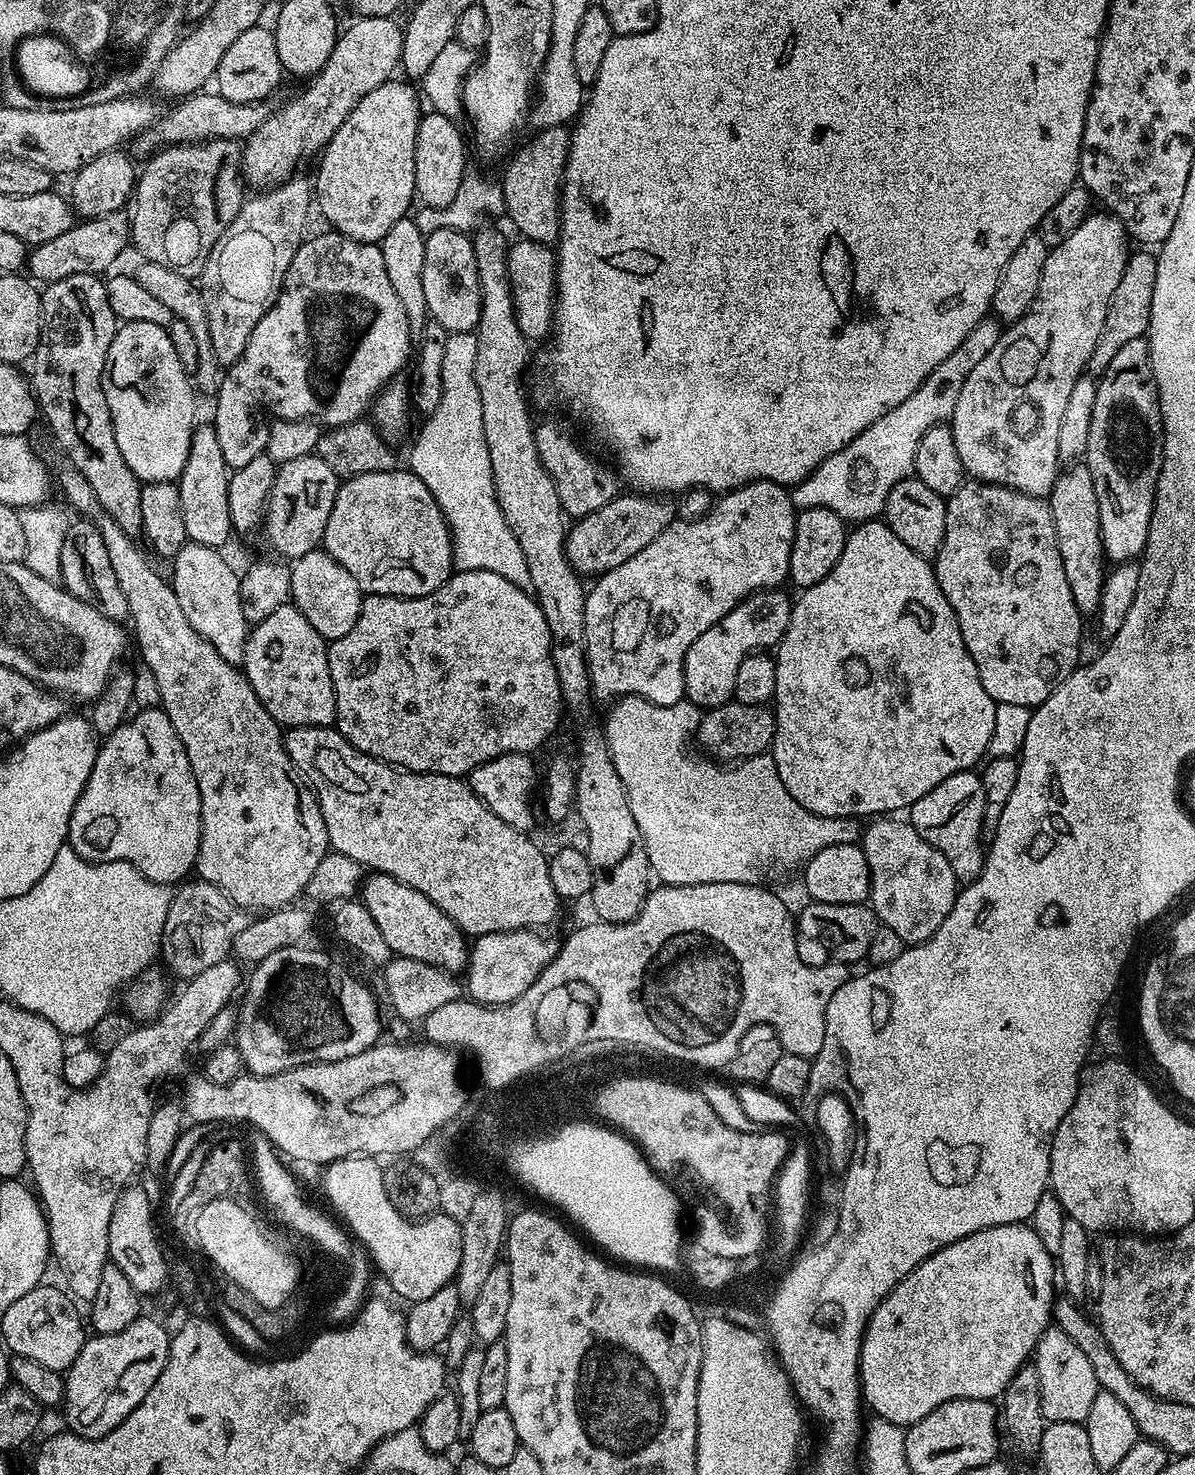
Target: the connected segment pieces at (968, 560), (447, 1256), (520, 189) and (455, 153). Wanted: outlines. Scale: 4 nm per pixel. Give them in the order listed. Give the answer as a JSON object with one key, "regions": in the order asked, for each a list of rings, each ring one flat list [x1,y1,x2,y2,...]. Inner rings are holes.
{"regions":[[[965,479,964,485,947,497,946,534,934,557,934,567,938,586,942,594,946,594,962,630,962,642,966,642,968,656,974,658,974,666,978,666,982,687,997,704,1037,708,1081,663,1082,614,1066,583,1056,523,1047,499,1001,484]],[[363,1154,335,1160,323,1169,324,1196,332,1203,331,1211,368,1252,375,1271,388,1279,402,1299,415,1302,430,1298,455,1281,462,1262,461,1221,445,1214,409,1219,392,1205,384,1185,385,1169,376,1164,373,1157]],[[561,126,542,128,531,134,533,136,513,154,512,161,504,168,504,212,523,239,552,246,560,238,560,201,570,132]],[[429,111,421,115,418,126,418,138,414,146,414,178,416,179,416,196,428,208,443,210,454,202,458,186,464,181,464,136,460,133,457,121,441,112]]]}

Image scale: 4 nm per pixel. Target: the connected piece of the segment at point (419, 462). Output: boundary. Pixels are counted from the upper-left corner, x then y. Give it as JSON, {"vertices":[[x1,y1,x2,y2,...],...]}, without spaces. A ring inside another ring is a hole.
{"vertices":[[475,331,451,333,446,342,446,350,443,351,441,401,438,402,434,412,428,414,423,421,425,424,421,426,420,433,417,434,416,441,413,442,412,449,408,452,407,467,426,486,426,490,430,490,430,494,434,494,434,498,446,518,448,530,452,533,453,565,461,572,466,570,490,570,494,574,502,574,502,578,506,578,506,582,514,582,514,586,528,590,531,589,532,583,530,582,530,570,526,567,526,558,522,554,522,546,518,546,518,538,514,538,510,526,506,526,506,518,496,501,496,487,490,470,490,450,486,450,486,434,482,430,482,397,478,395,478,382,474,382,474,366,477,362,478,342,476,341]]}

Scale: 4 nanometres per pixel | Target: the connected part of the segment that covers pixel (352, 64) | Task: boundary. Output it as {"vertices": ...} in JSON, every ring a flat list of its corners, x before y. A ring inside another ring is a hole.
{"vertices":[[361,16,353,19,353,24,348,29,341,31,336,37,334,50,330,50,330,58,326,58,326,66,311,77,309,84,289,104,277,107,271,116,254,130,254,134,243,141,242,144,242,175,245,185,252,190,267,190,284,183,297,171,303,156,315,157,330,142,330,138,346,122,350,110,370,94,370,90,378,90,385,82,393,79,394,73,400,68,400,55,404,45,404,29,393,17,366,18]]}

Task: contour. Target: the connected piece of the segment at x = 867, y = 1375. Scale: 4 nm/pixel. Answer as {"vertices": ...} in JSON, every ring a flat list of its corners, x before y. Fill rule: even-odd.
{"vertices":[[1027,1223,1003,1224,1002,1226,990,1226,986,1230,978,1230,950,1246,940,1248,933,1256,923,1260,920,1265,885,1298,874,1310,874,1314,868,1319,868,1325,862,1338,862,1350,860,1351,860,1391,865,1405,868,1404,877,1412,881,1421,897,1426,907,1426,926,1418,930,1410,942,1406,951,1400,990,1400,995,1401,1003,1397,1006,1382,1014,1378,1014,1374,1024,1364,1029,1363,1030,1357,1036,1351,1038,1338,1049,1328,1052,1320,1052,1305,1057,1295,1058,1269,1054,1263,1054,1256,1042,1246,1038,1234]]}

